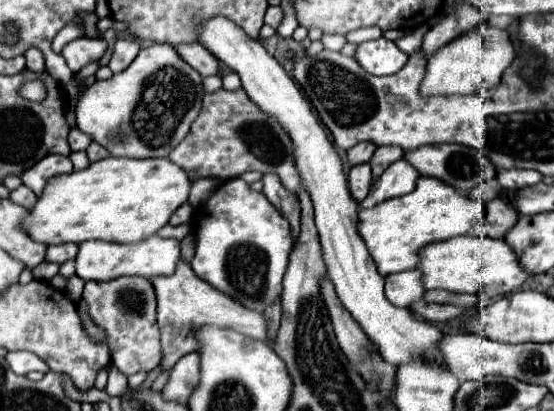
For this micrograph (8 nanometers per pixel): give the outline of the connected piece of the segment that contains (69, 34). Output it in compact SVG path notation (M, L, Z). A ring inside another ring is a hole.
M77 23L66 25L53 40L56 40L56 53L61 53L64 46L74 39L84 36L83 27Z

